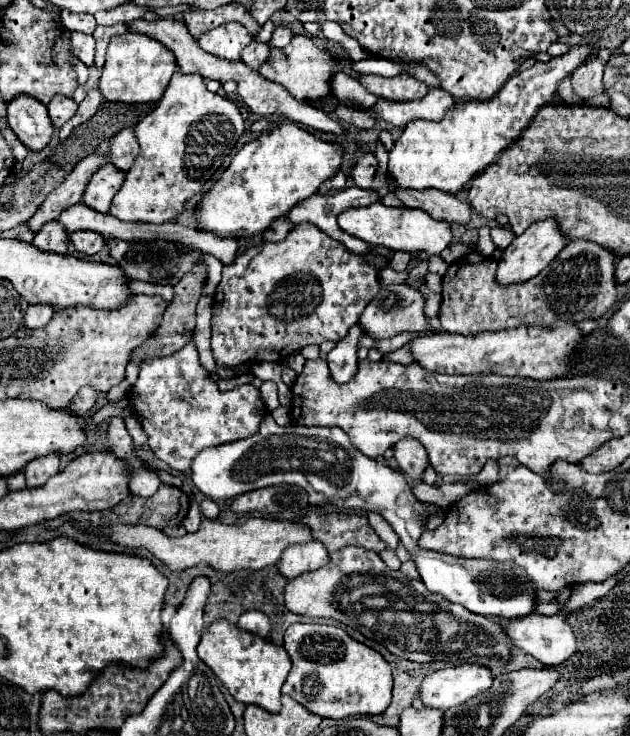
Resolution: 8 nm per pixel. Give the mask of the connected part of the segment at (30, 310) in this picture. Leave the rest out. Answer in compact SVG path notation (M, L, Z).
M28 304L24 312L24 326L26 328L42 328L52 320L54 308L50 304Z

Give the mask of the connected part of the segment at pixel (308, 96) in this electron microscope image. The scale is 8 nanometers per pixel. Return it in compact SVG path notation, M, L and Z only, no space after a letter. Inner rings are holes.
M294 36L286 48L270 50L268 60L260 66L258 72L266 80L282 84L286 90L290 90L294 98L314 102L326 96L326 86L330 86L332 78L332 66L332 58L324 50L320 50L308 36Z

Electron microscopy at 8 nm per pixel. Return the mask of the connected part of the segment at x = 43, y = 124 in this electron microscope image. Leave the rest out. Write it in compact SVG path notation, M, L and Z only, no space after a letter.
M14 98L14 102L10 102L8 126L32 152L46 148L54 134L46 106L42 106L42 102L34 102L34 98Z

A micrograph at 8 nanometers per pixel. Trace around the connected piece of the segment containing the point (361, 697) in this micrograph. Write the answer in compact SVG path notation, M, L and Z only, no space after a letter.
M292 624L284 634L284 648L290 654L292 670L282 694L292 696L310 712L322 718L346 718L358 714L382 714L392 698L392 672L382 654L350 638L338 626Z

